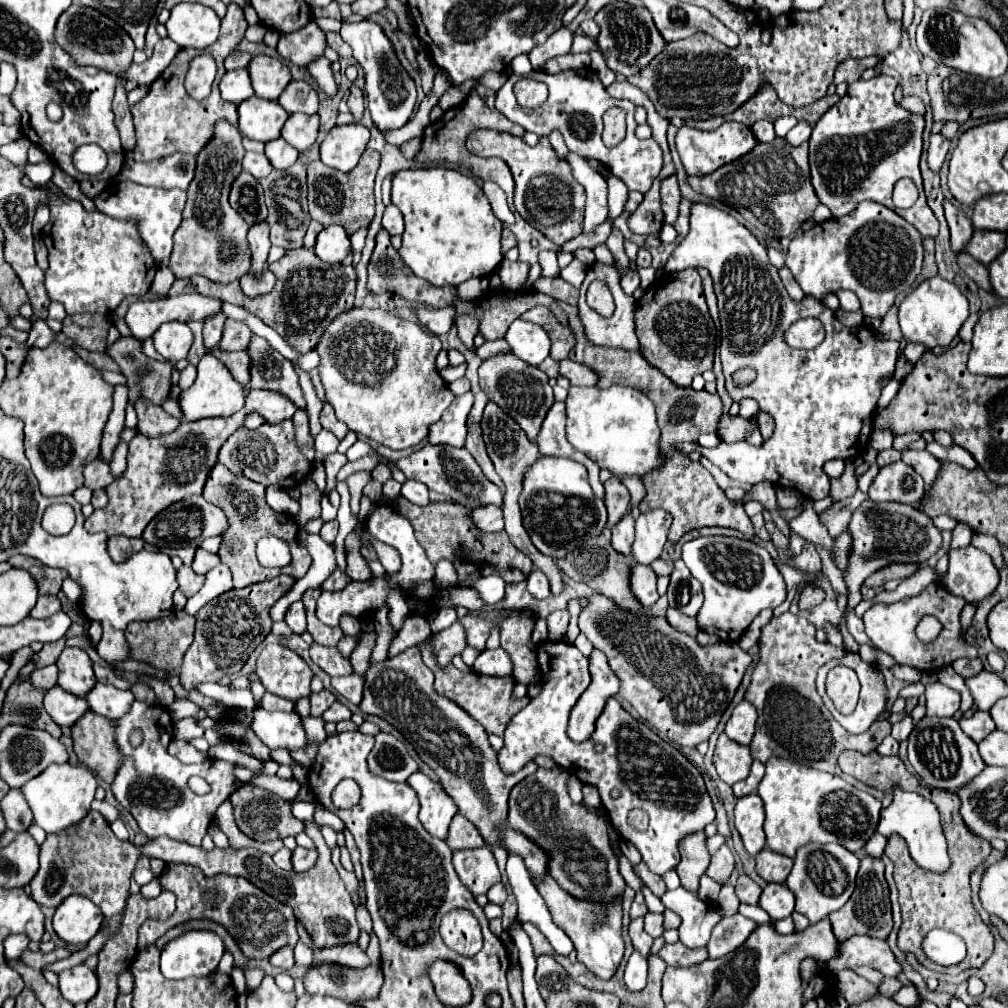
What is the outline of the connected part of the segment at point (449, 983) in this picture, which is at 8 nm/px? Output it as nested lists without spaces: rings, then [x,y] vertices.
[[[437,959],[429,965],[427,975],[429,975],[429,979],[435,987],[435,993],[443,1005],[459,1007],[459,1005],[465,1005],[471,1001],[469,983],[457,965]]]

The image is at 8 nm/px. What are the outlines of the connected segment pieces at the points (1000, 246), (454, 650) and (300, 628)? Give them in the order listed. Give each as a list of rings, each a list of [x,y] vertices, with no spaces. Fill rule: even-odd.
[[[975,231],[965,251],[973,255],[979,263],[989,265],[993,259],[999,257],[999,253],[1003,253],[1003,249],[1005,249],[1005,233]]]
[[[453,623],[449,629],[433,633],[431,643],[427,645],[431,645],[431,653],[435,655],[439,667],[447,667],[453,661],[453,657],[465,649],[463,627],[459,627],[459,623]]]
[[[293,603],[285,615],[285,623],[291,627],[293,633],[303,633],[305,631],[305,607],[303,603]]]

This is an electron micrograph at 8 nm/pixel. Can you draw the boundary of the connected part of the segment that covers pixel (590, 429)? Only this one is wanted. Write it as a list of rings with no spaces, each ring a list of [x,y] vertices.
[[[613,385],[609,389],[599,387],[569,387],[569,395],[565,399],[567,405],[567,441],[581,453],[585,453],[589,459],[593,459],[601,469],[611,471],[613,477],[623,479],[625,475],[635,475],[643,479],[647,473],[659,469],[665,465],[665,455],[659,447],[659,427],[655,421],[655,407],[643,395],[643,391],[623,385]]]

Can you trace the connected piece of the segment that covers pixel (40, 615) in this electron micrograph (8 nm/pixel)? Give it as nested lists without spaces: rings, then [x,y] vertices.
[[[39,595],[37,605],[31,611],[31,617],[33,619],[45,619],[45,617],[53,615],[59,609],[61,609],[61,603],[59,603],[59,599],[55,595]]]

